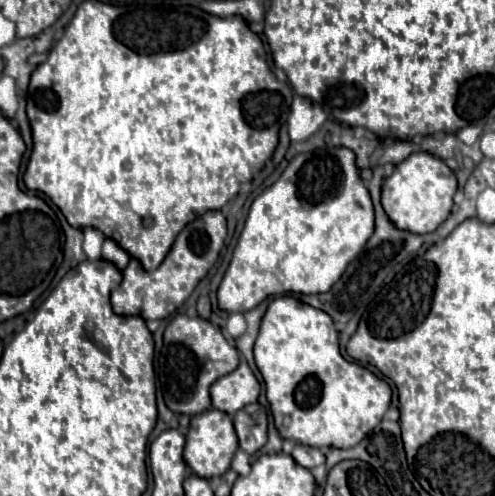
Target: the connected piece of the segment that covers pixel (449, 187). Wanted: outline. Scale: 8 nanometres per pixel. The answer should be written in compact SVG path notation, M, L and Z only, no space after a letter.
M418 151L396 165L394 173L386 177L382 185L382 205L386 215L394 221L398 229L406 229L412 233L432 233L452 211L452 197L458 189L458 181L454 171L436 155Z

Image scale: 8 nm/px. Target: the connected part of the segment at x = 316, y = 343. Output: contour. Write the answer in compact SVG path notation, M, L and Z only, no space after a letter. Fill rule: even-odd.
M282 295L268 305L260 327L262 329L254 345L254 359L266 383L266 397L270 401L276 429L284 439L294 439L296 443L310 447L348 449L358 445L382 421L392 401L392 389L370 369L346 361L340 355L338 331L328 313L306 305L296 297Z

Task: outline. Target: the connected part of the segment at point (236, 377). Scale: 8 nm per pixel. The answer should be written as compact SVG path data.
M244 359L240 361L238 369L220 377L210 389L212 405L228 415L234 415L246 403L254 403L258 399L258 393L260 383Z

